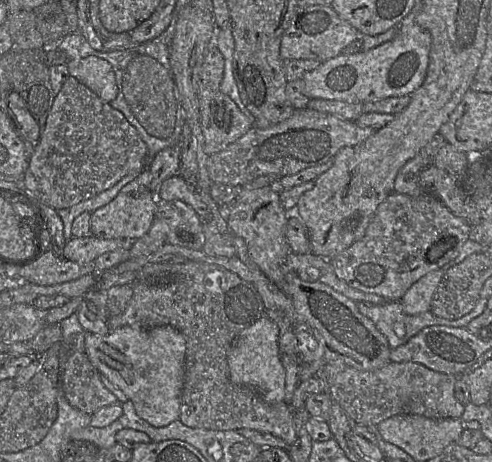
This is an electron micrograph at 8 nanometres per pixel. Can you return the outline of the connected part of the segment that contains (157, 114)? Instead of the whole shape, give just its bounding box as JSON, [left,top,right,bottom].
[56,31,184,162]

